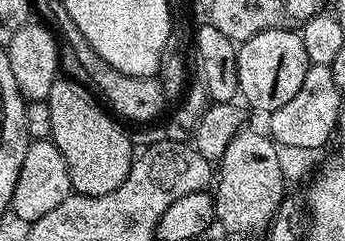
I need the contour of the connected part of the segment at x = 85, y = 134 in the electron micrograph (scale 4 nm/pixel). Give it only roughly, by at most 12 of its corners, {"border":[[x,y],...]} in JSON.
{"border":[[56,78],[46,102],[72,193],[129,178],[128,129],[86,83]]}

